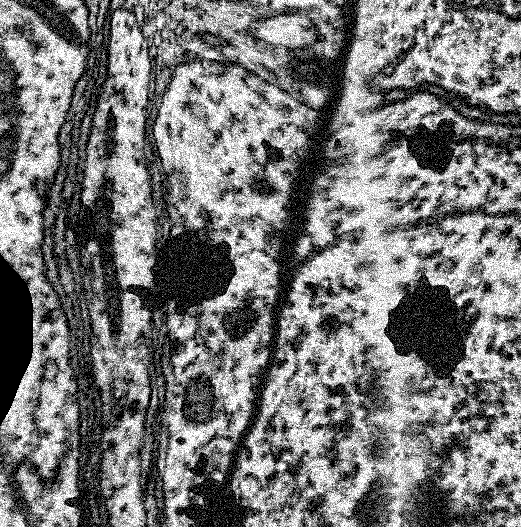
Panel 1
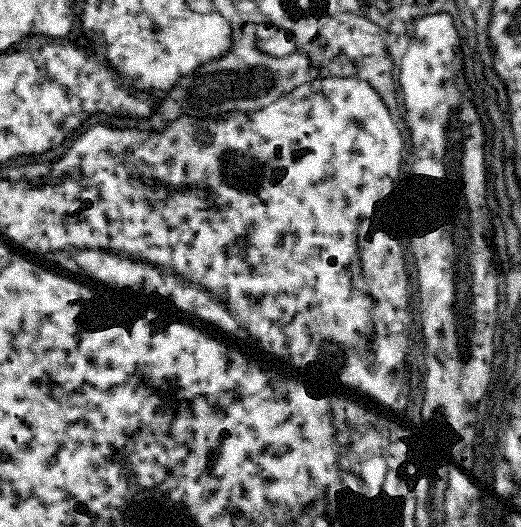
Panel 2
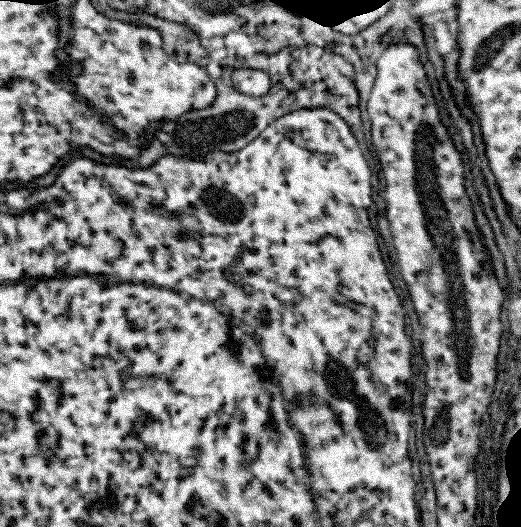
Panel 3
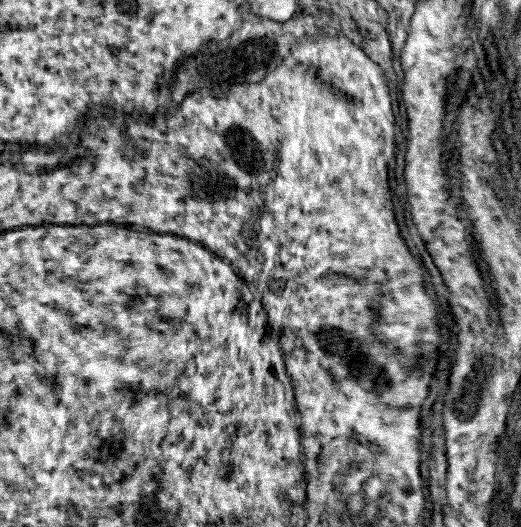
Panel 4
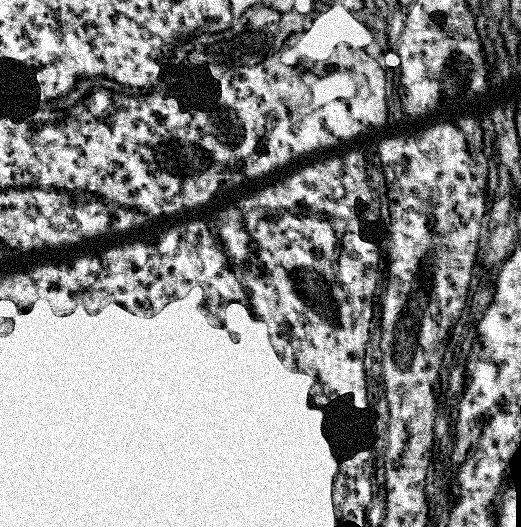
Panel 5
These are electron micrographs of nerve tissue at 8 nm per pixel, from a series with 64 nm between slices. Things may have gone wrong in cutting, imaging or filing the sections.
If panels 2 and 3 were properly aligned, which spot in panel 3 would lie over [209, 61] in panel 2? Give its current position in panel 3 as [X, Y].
[187, 108]

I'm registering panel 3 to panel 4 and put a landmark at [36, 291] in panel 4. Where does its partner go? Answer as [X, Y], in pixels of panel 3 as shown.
[24, 364]

